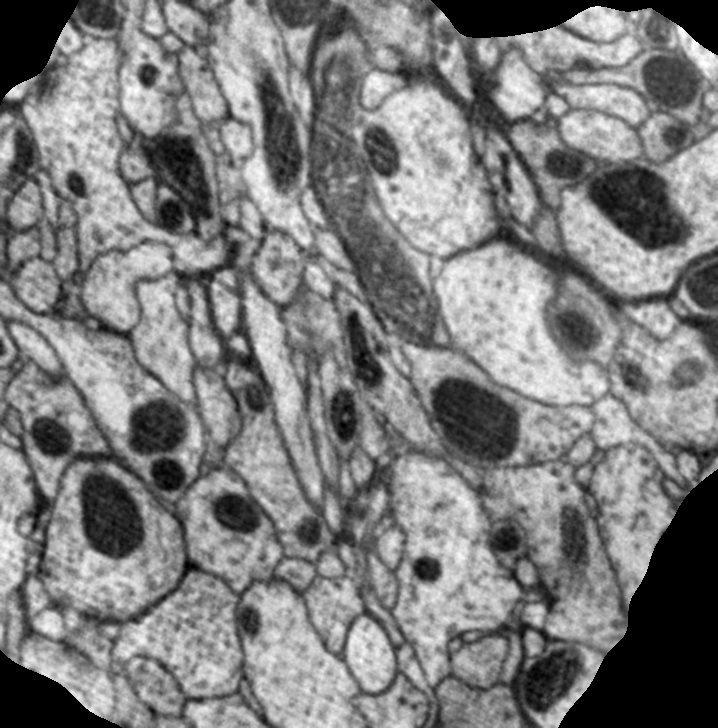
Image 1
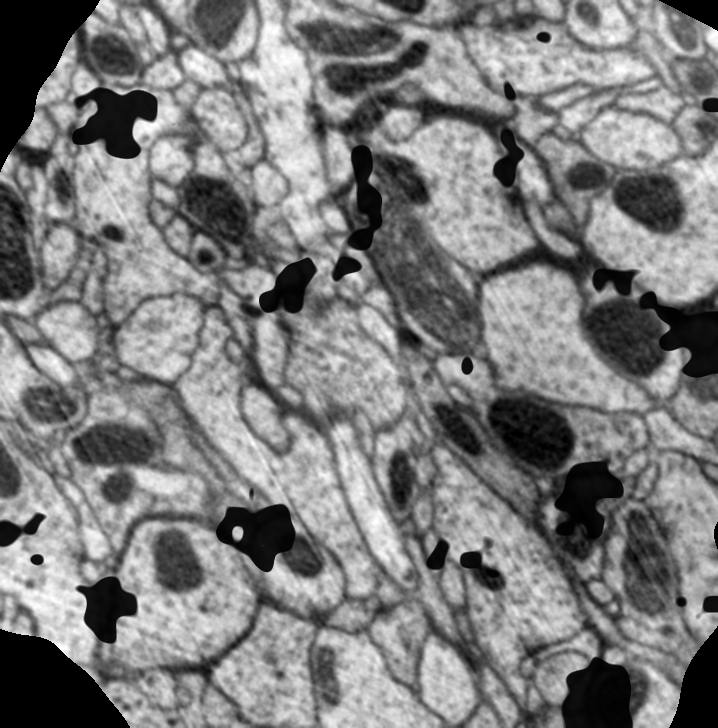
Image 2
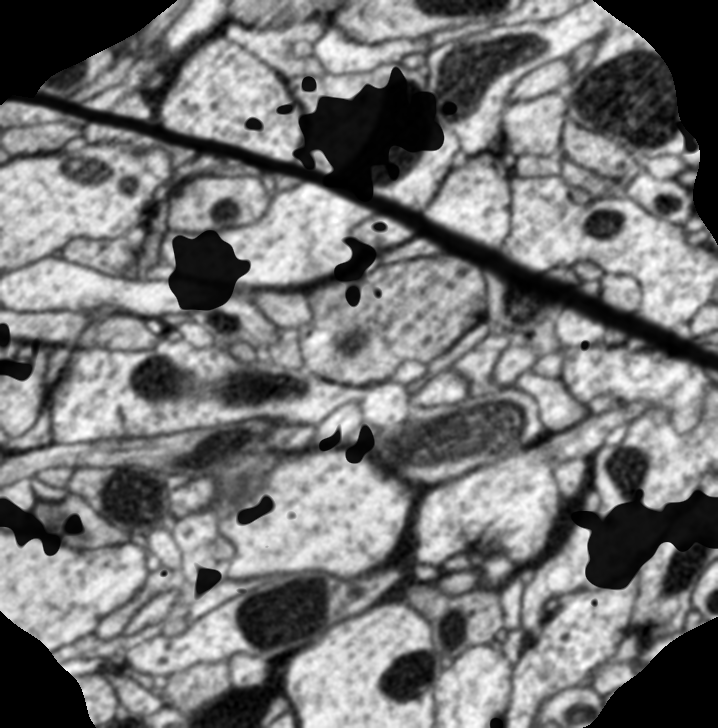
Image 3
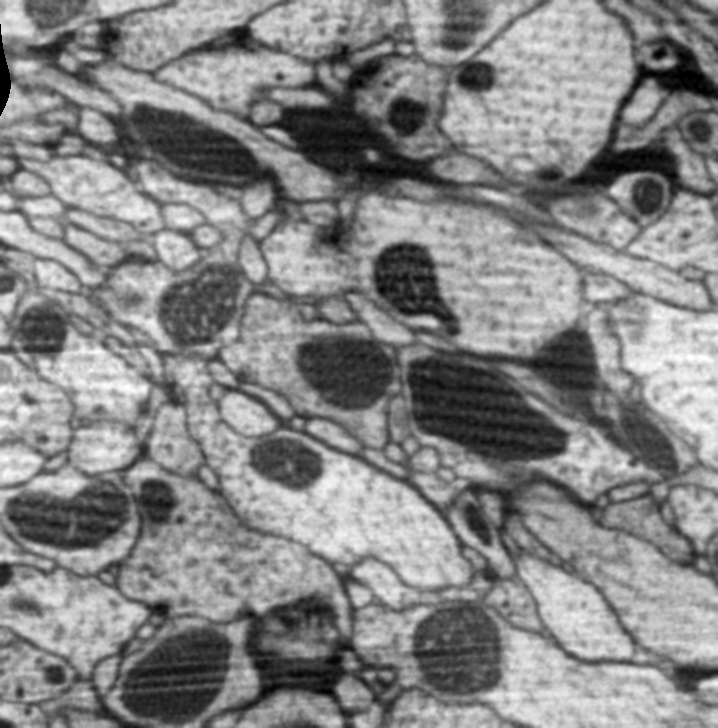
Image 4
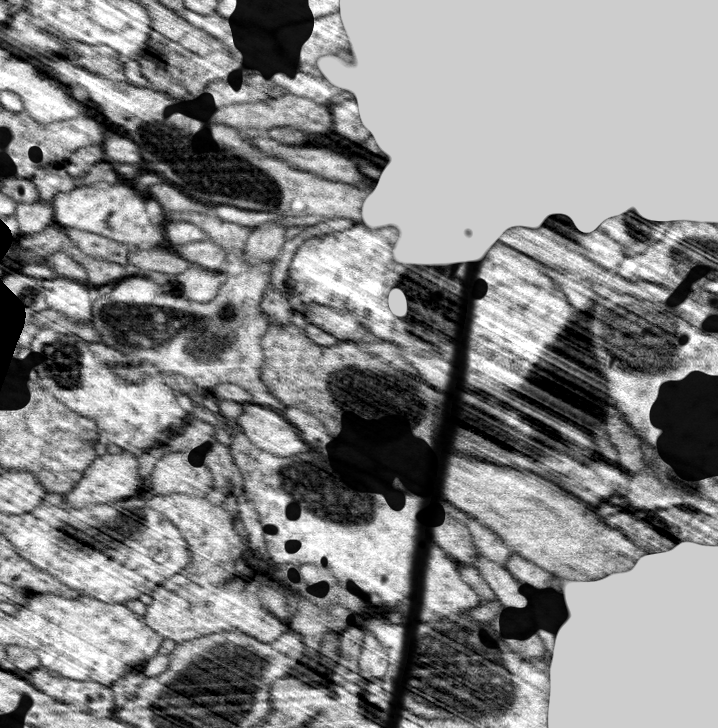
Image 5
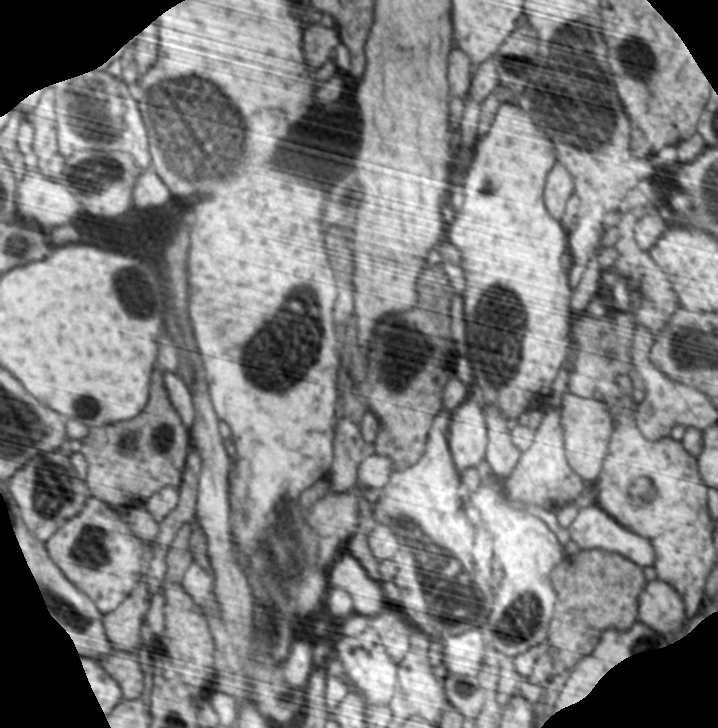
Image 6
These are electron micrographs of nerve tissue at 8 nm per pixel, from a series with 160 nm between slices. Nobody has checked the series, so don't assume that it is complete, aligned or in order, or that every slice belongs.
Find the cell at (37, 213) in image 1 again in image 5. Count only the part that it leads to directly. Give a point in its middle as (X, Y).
(35, 433)

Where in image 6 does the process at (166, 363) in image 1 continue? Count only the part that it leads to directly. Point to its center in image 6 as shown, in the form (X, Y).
(517, 299)

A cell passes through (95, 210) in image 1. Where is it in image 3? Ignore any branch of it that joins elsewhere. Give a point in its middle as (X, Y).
(676, 280)

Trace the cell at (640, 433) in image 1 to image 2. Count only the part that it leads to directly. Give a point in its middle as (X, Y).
(666, 432)

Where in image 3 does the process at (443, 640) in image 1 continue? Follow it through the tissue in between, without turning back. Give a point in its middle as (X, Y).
(171, 386)

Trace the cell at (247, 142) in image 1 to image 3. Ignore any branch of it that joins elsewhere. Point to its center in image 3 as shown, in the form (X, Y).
(579, 323)

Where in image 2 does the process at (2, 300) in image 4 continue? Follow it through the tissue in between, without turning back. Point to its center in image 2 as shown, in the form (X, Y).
(59, 168)

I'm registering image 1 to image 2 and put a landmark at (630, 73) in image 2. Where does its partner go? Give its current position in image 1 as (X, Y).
(603, 70)

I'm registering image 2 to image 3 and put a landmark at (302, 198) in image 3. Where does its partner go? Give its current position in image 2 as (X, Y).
(258, 499)

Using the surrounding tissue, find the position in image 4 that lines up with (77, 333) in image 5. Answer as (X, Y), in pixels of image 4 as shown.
(60, 315)

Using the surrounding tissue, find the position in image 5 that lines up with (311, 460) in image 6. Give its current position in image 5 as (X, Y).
(314, 277)

